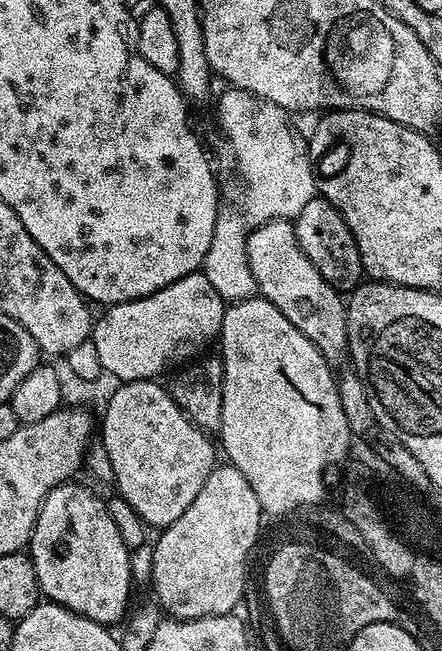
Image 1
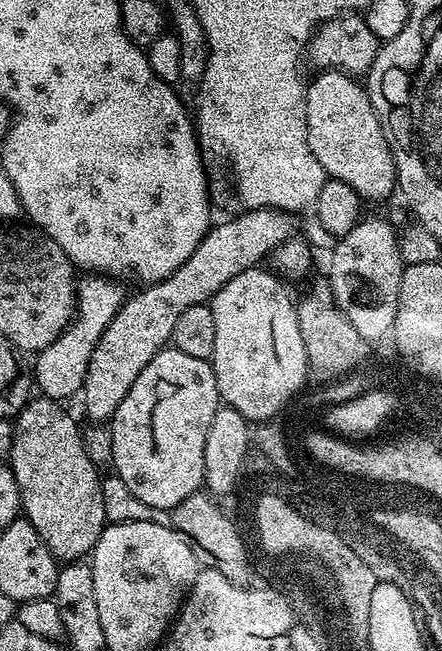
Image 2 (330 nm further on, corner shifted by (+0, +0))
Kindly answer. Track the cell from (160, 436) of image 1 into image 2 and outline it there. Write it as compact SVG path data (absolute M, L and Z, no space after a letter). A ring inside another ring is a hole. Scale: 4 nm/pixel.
M175 346L163 348L159 354L134 378L130 394L122 398L122 406L112 415L110 431L113 438L113 452L110 461L115 475L120 476L127 489L148 506L174 509L178 502L186 502L190 494L201 491L204 482L204 451L206 430L214 422L216 409L221 407L220 391L209 361L190 358Z

